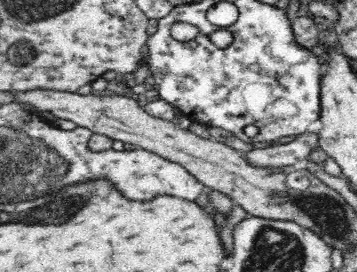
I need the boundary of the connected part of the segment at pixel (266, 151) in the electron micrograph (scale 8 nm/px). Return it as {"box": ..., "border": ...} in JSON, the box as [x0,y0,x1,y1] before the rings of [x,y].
{"box":[243,133,319,167],"border":[[[305,133],[297,140],[284,145],[263,147],[263,149],[253,148],[252,151],[243,153],[245,162],[251,167],[299,167],[308,161],[309,153],[319,148],[319,138],[315,133]]]}

